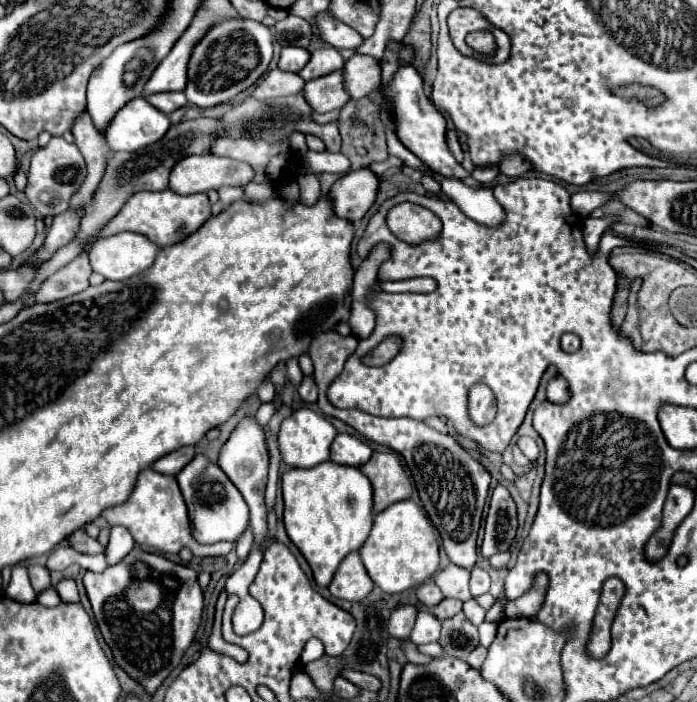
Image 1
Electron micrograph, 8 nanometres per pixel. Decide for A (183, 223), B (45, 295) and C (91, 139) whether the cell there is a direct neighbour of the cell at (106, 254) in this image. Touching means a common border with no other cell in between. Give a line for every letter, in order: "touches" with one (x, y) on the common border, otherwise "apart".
A: touches (133, 232)
B: touches (89, 261)
C: apart

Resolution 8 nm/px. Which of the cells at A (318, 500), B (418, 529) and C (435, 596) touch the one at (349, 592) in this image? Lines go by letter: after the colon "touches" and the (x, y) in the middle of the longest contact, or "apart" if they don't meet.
A: touches (338, 566)
B: touches (366, 568)
C: apart

